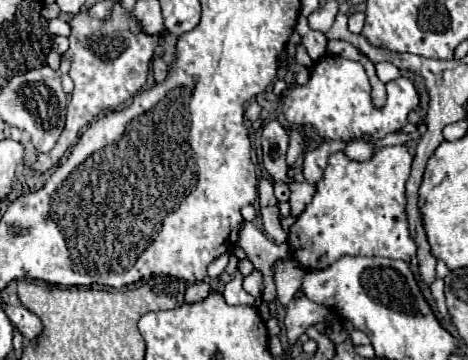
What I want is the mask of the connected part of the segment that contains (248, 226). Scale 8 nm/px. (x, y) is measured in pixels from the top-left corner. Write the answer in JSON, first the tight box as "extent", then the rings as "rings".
{"extent":[238,222,286,278],"rings":[[[246,222],[242,226],[238,246],[252,260],[254,268],[258,268],[266,278],[274,278],[274,262],[284,258],[284,254],[286,254],[282,246],[276,246],[252,222]]]}

